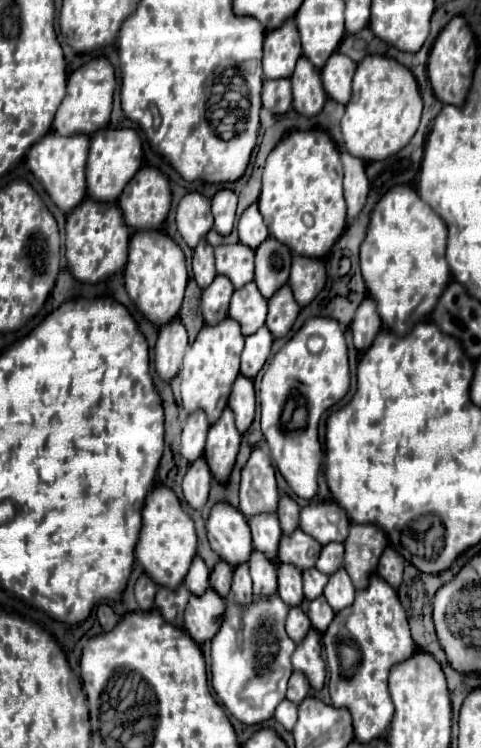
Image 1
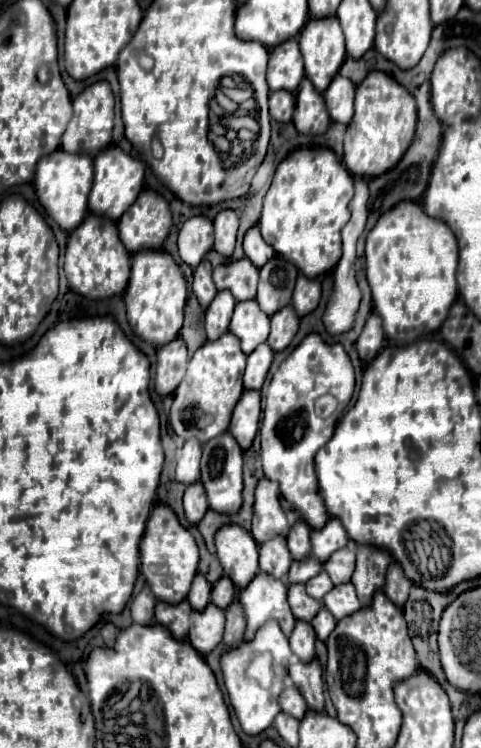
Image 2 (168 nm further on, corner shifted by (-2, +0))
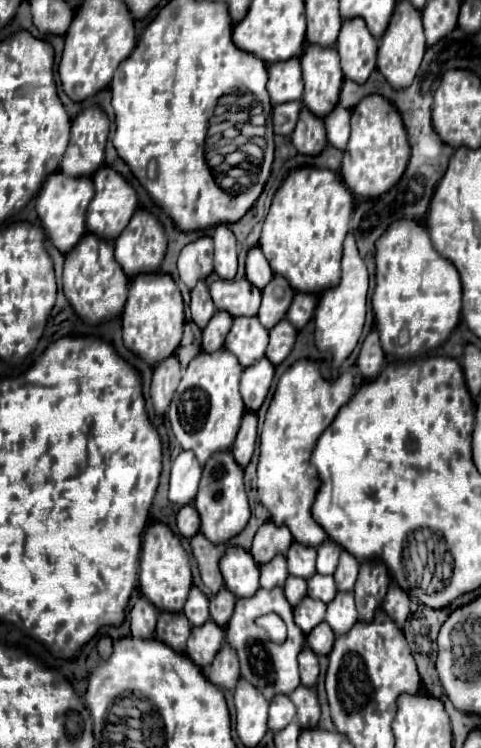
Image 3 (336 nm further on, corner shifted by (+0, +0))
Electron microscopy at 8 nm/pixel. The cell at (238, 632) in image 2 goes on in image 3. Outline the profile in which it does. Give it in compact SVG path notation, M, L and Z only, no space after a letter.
M223 645L223 649L217 653L213 665L209 665L205 669L205 677L223 689L233 691L237 681L239 681L239 661L237 661L237 653L229 647Z

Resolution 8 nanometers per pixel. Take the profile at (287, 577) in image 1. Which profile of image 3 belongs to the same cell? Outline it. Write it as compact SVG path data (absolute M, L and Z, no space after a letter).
M305 597L295 609L295 623L301 627L301 631L307 635L313 631L313 627L317 627L319 623L325 621L325 609L327 605L323 601L317 601L317 599L311 599L311 597Z

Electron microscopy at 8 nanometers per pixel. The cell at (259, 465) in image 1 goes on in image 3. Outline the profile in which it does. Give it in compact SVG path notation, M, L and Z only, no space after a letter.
M267 521L265 525L261 525L261 529L257 531L255 539L253 539L253 547L251 547L251 557L255 559L257 565L265 565L269 563L277 553L285 555L289 551L289 545L293 543L291 531L281 525L273 525L271 521Z

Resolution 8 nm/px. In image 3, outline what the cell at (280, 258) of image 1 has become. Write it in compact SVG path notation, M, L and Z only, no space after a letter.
M275 275L273 281L263 289L263 301L257 317L265 329L273 329L273 325L277 325L277 321L281 321L281 317L287 315L293 295L295 291L279 275Z

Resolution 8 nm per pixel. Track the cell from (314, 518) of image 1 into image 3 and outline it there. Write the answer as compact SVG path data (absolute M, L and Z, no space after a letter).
M331 539L317 547L317 573L333 575L337 569L337 561L341 555L341 547L335 545Z

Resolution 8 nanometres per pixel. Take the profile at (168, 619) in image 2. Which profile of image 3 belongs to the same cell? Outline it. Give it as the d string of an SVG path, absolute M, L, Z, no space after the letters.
M159 613L155 639L169 645L177 653L185 653L185 641L189 639L191 623L183 613Z

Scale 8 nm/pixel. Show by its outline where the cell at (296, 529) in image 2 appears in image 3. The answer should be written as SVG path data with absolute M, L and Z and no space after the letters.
M293 543L291 549L285 555L289 575L301 577L301 579L313 577L313 573L315 573L315 557L317 557L317 549Z

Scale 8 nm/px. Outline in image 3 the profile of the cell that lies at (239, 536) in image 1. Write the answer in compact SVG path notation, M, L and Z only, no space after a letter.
M233 547L225 553L221 559L221 573L225 579L225 587L235 595L235 597L253 597L257 593L259 585L259 567L253 561L251 553Z

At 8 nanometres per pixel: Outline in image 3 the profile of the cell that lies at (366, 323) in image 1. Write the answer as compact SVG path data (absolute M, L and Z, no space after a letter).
M371 331L367 335L367 339L363 341L363 347L361 347L361 353L357 359L357 367L359 367L361 375L367 381L371 381L377 377L377 373L381 373L383 365L385 365L385 353L381 349L379 335L377 335L377 331Z

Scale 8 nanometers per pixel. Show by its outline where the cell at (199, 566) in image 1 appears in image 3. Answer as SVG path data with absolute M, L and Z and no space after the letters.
M193 587L183 613L185 613L185 617L189 617L189 623L193 627L203 625L205 621L209 621L209 599L197 587Z

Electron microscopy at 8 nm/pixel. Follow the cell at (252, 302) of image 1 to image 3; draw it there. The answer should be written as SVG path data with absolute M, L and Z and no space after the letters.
M237 317L227 335L225 349L229 349L239 359L239 365L247 369L265 357L267 343L269 331L257 321L257 317Z

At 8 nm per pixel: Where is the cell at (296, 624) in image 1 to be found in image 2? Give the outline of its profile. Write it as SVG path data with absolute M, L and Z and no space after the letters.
M297 619L295 629L289 637L289 643L295 657L299 657L301 661L311 661L315 657L315 631L311 623Z

